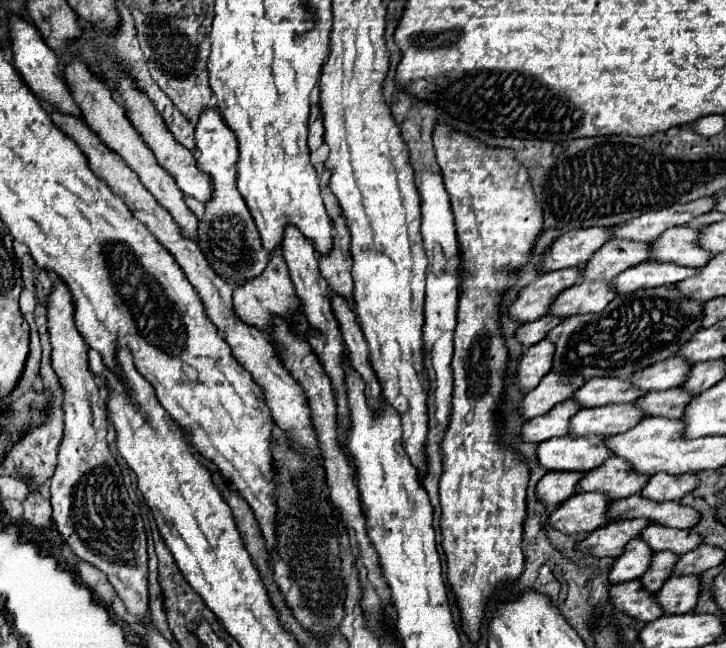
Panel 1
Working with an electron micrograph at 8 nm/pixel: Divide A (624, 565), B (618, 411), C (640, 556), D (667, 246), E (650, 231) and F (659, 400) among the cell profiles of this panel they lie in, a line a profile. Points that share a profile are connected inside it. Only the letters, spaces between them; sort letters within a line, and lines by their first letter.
A C
B
D
E
F

